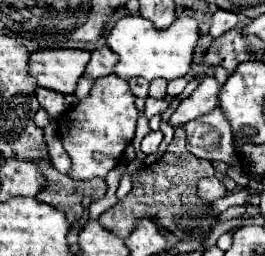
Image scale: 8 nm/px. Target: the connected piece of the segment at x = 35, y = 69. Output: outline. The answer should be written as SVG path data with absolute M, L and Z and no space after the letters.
M46 49L30 55L30 75L36 77L40 87L68 95L76 91L88 61L88 51Z

